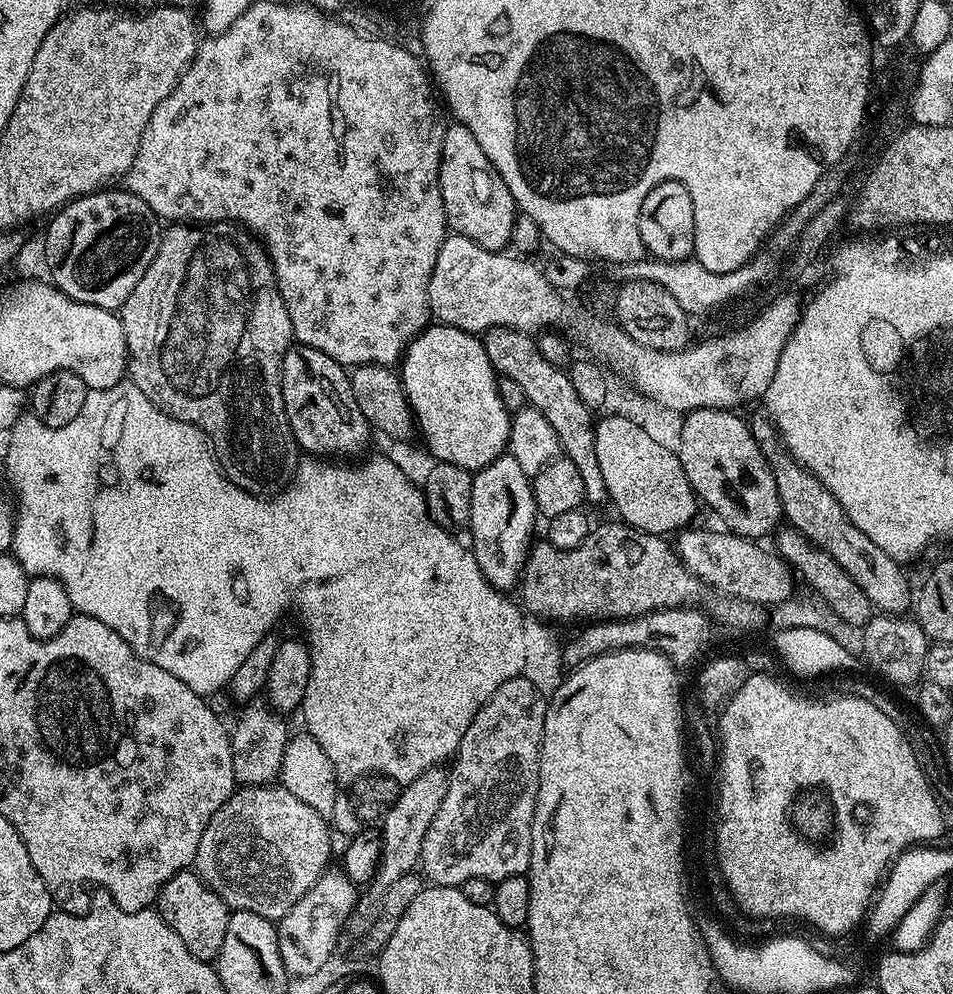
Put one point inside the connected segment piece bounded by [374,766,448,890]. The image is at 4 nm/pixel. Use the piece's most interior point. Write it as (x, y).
(403, 829)

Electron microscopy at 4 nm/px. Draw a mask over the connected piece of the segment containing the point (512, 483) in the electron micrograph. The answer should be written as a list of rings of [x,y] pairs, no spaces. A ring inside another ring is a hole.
[[[507,454],[499,456],[494,462],[490,462],[490,466],[480,469],[473,475],[470,494],[470,533],[472,532],[470,551],[478,562],[486,582],[501,590],[515,589],[519,585],[528,550],[534,540],[532,531],[536,528],[536,520],[538,521],[538,513],[532,493],[532,481],[529,476],[522,474],[518,462],[514,462],[512,456]]]

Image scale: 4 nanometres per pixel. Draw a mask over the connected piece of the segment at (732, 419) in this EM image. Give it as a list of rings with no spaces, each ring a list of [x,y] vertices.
[[[699,408],[683,417],[678,455],[682,470],[696,491],[716,511],[727,531],[759,541],[781,527],[784,511],[778,498],[772,467],[754,438],[749,421],[726,408]]]

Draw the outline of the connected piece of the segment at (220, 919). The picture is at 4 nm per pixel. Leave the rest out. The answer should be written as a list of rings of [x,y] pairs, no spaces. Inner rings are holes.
[[[185,870],[174,874],[156,896],[155,911],[167,922],[170,930],[182,938],[182,946],[199,960],[215,961],[225,941],[230,909],[195,871]]]

